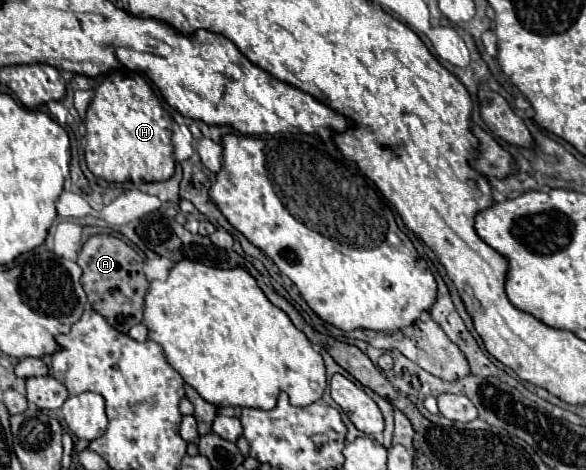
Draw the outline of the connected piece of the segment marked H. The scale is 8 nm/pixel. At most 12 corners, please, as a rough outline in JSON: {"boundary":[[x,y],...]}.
{"boundary":[[112,73],[85,116],[88,169],[166,181],[172,117],[140,73]]}

